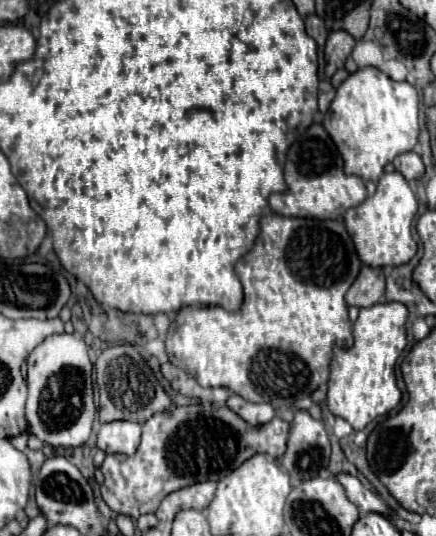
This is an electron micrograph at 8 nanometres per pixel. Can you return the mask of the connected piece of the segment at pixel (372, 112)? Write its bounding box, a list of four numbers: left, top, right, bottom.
[323,66,419,182]

